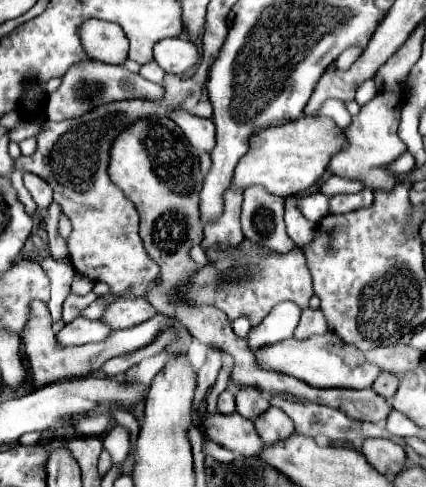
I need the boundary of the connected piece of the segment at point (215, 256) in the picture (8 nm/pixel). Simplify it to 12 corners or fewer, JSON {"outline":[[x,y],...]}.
{"outline":[[209,249],[183,295],[257,325],[309,303],[303,251]]}

